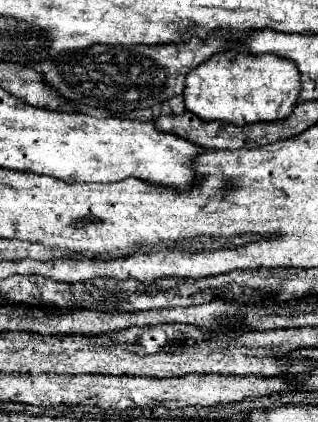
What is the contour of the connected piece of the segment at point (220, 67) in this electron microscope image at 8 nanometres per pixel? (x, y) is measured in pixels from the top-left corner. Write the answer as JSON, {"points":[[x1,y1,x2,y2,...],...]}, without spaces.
{"points":[[223,51,187,75,183,97,185,109,205,121,245,125,289,117,299,99,299,91,301,77,293,61,275,55,243,55,237,51]]}

